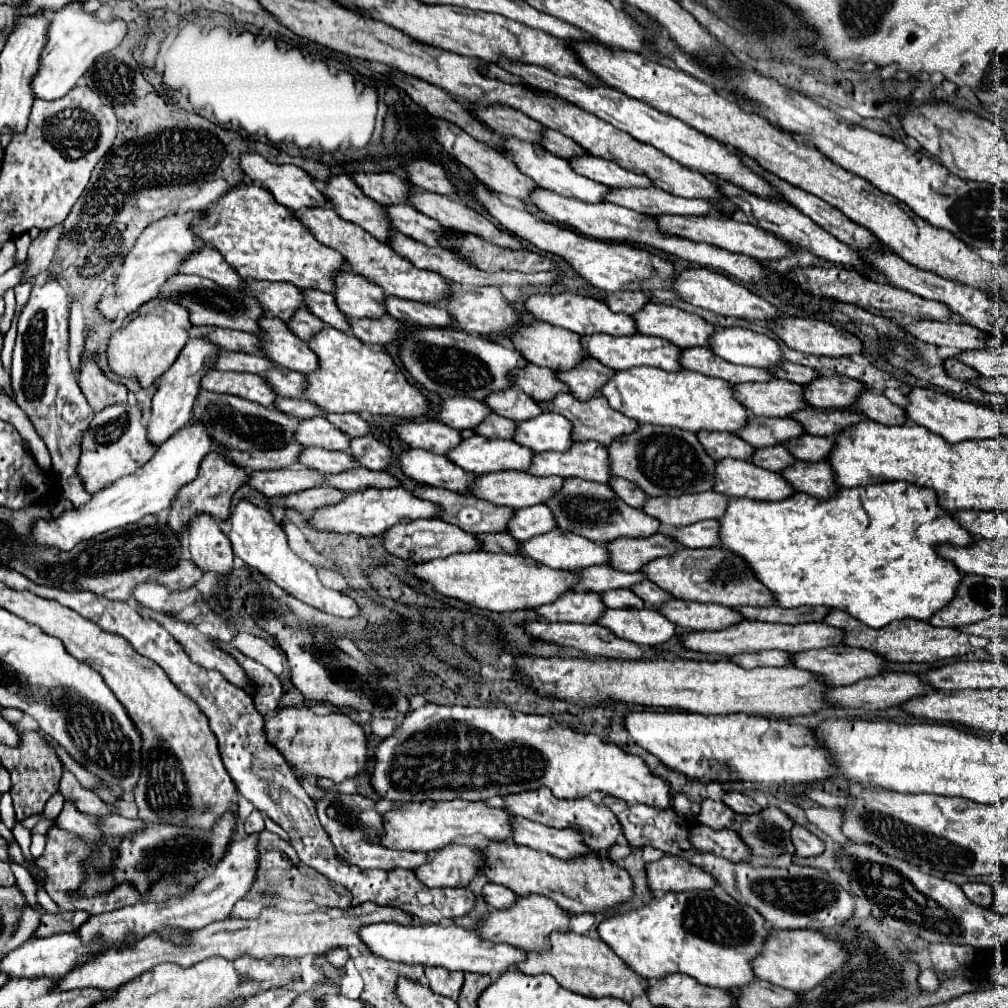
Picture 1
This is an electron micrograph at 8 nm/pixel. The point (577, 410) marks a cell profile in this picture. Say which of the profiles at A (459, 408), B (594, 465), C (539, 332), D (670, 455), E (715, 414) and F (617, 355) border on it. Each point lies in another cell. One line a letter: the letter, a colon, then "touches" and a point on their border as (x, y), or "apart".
A: apart
B: touches (591, 440)
C: apart
D: touches (622, 435)
E: touches (617, 410)
F: apart

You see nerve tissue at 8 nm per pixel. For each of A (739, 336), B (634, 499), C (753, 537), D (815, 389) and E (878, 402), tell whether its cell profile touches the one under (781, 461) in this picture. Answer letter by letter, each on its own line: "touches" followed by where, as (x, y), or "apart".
A: apart
B: apart
C: apart
D: apart
E: apart

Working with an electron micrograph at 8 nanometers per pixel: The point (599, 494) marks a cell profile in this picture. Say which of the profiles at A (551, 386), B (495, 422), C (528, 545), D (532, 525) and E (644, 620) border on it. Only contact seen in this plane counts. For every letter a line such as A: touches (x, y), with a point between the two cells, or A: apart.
A: apart
B: apart
C: touches (579, 535)
D: touches (551, 513)
E: apart

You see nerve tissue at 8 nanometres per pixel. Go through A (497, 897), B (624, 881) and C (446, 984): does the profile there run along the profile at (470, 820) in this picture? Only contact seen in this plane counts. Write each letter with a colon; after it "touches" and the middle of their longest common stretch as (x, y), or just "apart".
A: apart
B: touches (498, 841)
C: apart

